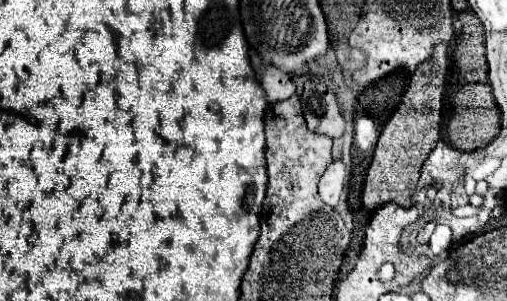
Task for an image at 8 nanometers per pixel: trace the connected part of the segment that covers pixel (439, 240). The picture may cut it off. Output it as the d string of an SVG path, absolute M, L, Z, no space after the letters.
M438 224L432 238L430 238L428 248L432 250L432 254L440 256L440 254L444 254L448 250L450 242L452 242L452 230L448 226L444 226L444 224Z

